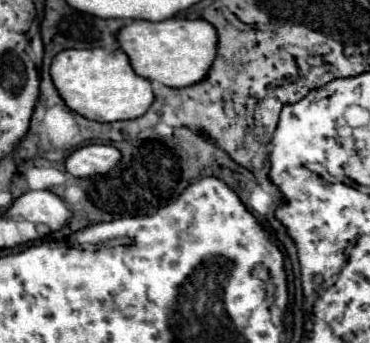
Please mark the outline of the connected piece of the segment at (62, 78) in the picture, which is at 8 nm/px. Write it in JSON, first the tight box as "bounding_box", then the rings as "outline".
{"bounding_box":[51,49,155,123],"outline":[[[67,49],[55,55],[51,63],[51,77],[59,95],[67,103],[67,107],[87,119],[99,123],[127,121],[137,119],[147,113],[147,109],[155,101],[155,93],[151,81],[145,77],[137,77],[133,67],[129,65],[129,57],[119,51],[107,49]]]}

